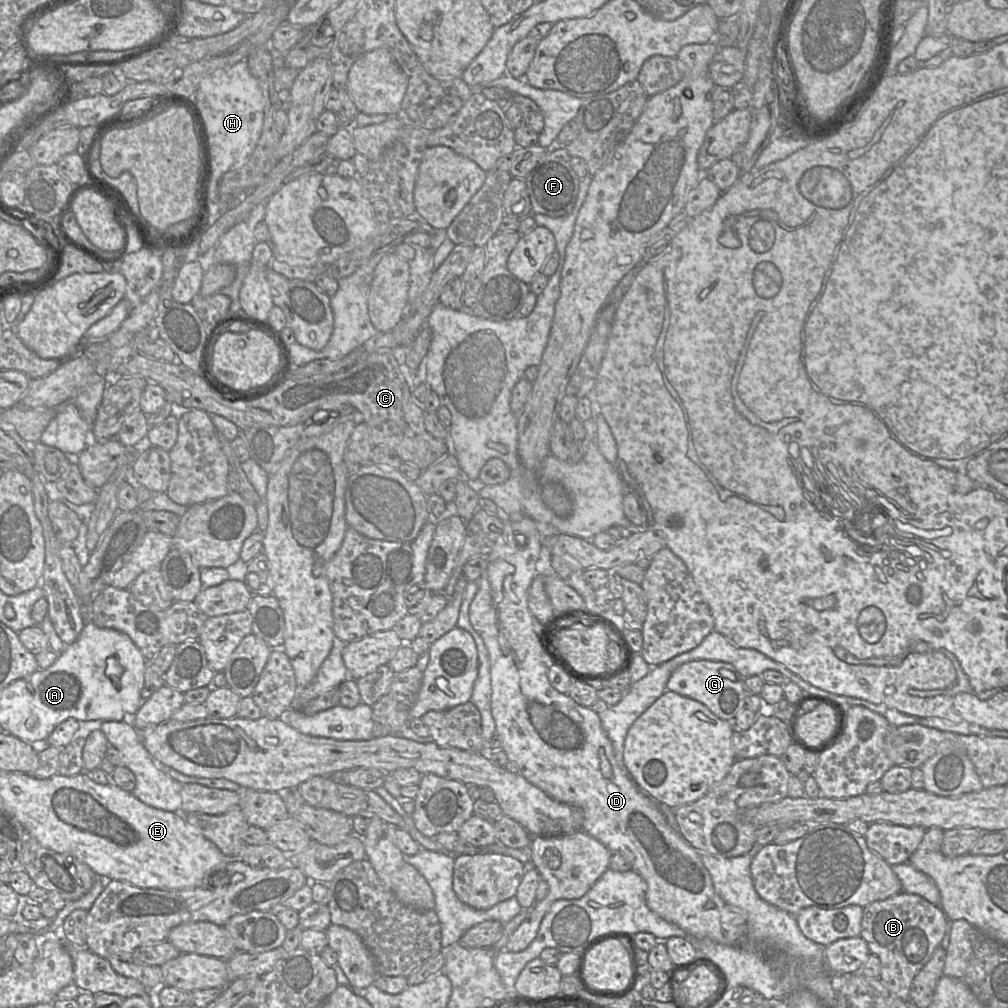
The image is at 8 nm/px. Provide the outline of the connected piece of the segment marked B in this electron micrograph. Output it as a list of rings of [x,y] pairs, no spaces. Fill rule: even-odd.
[[[904,891],[863,908],[860,937],[867,942],[870,953],[880,959],[882,984],[903,1002],[910,1000],[911,983],[941,944],[948,921],[941,907]]]

